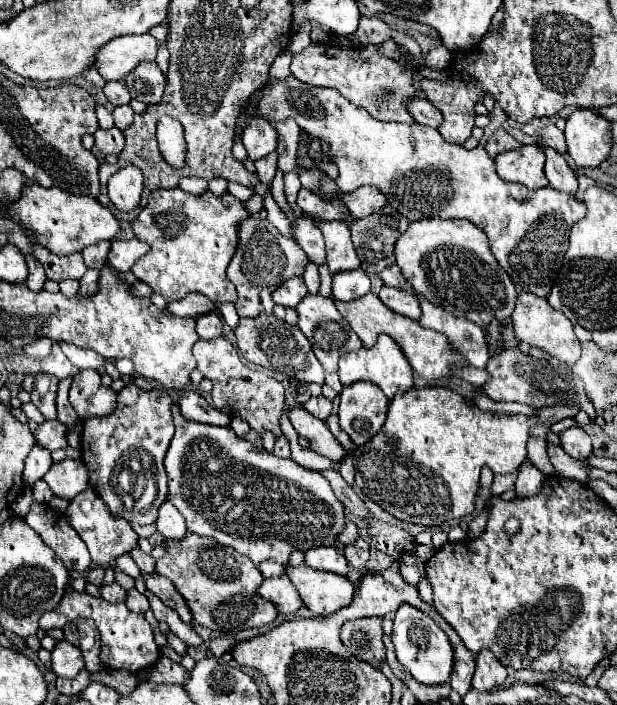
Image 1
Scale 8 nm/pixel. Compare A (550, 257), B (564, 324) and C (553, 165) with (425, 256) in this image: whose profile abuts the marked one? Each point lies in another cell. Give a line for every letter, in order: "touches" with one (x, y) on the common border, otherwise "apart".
A: touches (487, 238)
B: touches (514, 306)
C: apart

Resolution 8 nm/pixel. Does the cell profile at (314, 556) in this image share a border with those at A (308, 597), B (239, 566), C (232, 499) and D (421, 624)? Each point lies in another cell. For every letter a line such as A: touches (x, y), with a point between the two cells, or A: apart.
A: touches (324, 570)
B: apart
C: touches (320, 546)
D: apart

